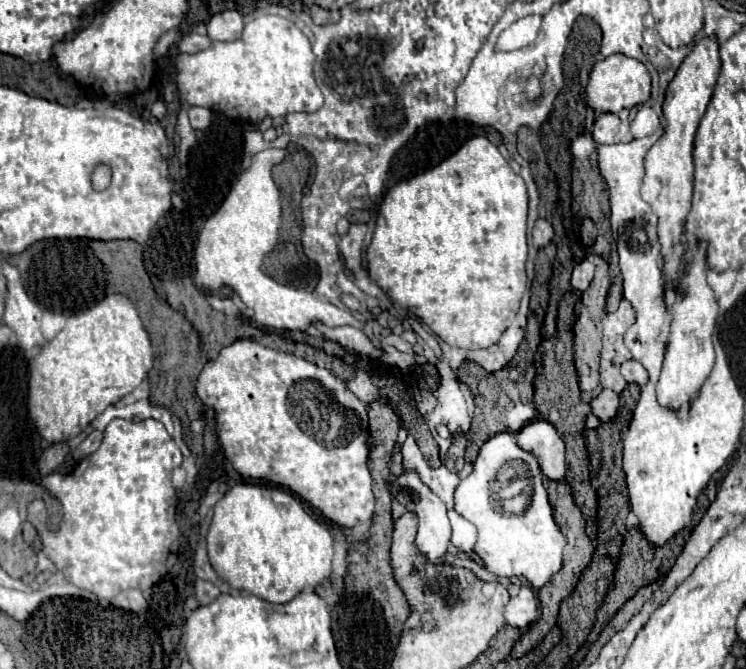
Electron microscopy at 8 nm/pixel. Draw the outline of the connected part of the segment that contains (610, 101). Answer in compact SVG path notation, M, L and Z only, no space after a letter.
M602 42L600 53L596 58L596 65L590 71L590 83L586 87L586 105L592 107L596 113L620 113L620 109L632 109L644 101L650 99L650 73L644 67L644 63L640 63L638 59L626 57L626 55L610 55L604 57L602 55Z

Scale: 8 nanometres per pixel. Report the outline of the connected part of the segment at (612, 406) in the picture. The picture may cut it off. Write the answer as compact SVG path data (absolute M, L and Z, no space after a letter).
M602 389L602 393L590 401L590 407L600 421L610 421L618 411L618 403L620 397L612 389Z

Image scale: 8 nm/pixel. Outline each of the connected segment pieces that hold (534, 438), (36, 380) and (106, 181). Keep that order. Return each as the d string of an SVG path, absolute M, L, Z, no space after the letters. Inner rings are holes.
M532 421L518 431L516 439L522 449L534 451L538 455L540 469L548 479L554 481L564 479L566 475L564 441L556 433L554 425L550 425L548 421Z
M120 293L105 296L102 301L86 309L72 313L66 327L48 341L42 351L30 361L30 383L28 383L28 413L38 429L38 433L48 443L68 441L82 433L106 407L120 401L124 395L132 393L152 369L154 351L150 337L138 317L132 301Z
M98 165L92 173L92 185L94 189L106 189L110 185L110 169L104 165Z

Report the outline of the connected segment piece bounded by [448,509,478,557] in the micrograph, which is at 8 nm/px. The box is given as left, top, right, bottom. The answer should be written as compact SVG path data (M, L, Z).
M454 509L448 511L448 517L450 517L450 525L452 525L452 545L466 553L468 557L474 555L474 545L476 545L476 537L478 537L478 531L476 527L466 521L464 517L460 517Z

